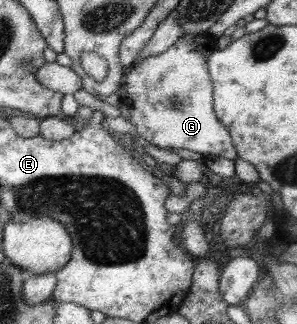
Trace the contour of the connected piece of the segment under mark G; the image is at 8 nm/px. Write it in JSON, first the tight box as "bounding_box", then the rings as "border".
{"bounding_box":[122,33,237,159],"border":[[[208,33],[205,35],[181,35],[173,46],[161,52],[143,58],[128,68],[122,85],[122,100],[128,105],[129,121],[133,124],[142,143],[153,144],[158,148],[186,148],[202,154],[202,156],[213,156],[236,159],[237,152],[233,148],[230,134],[225,126],[215,116],[213,106],[213,82],[207,69],[207,58],[209,54],[217,49],[215,37]]]}

